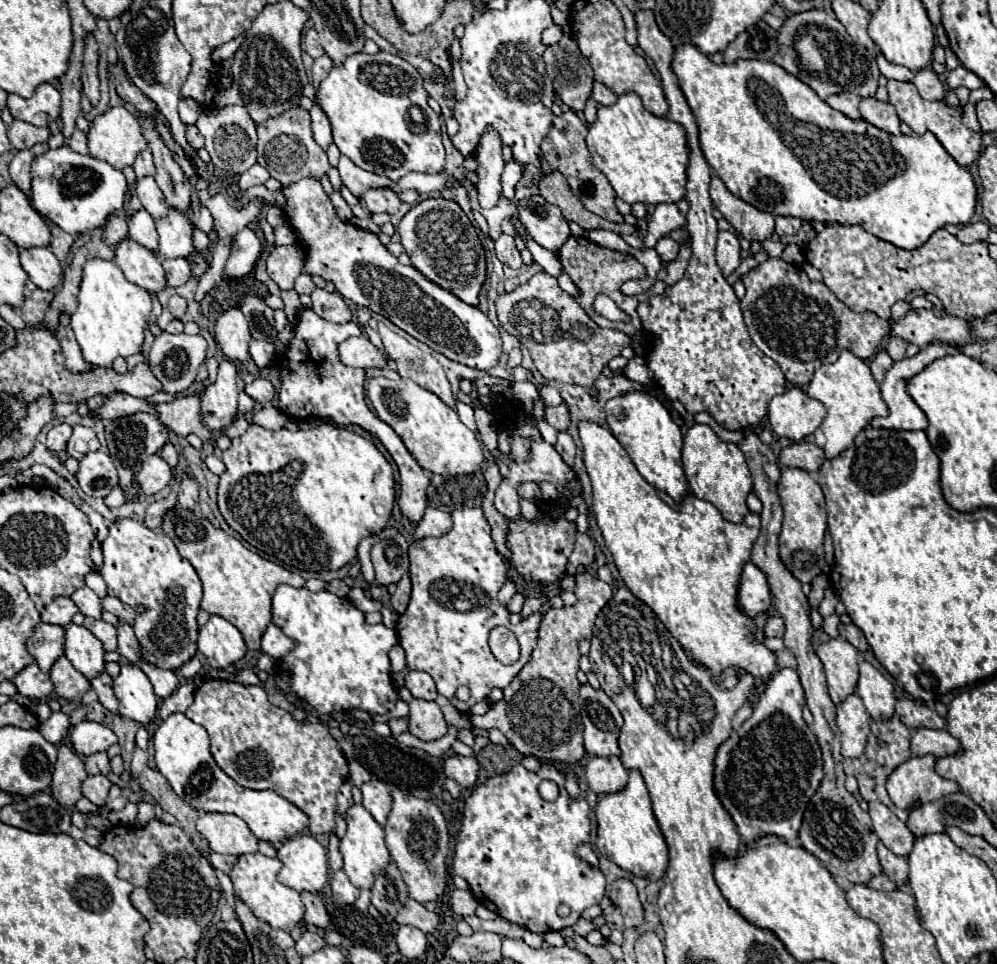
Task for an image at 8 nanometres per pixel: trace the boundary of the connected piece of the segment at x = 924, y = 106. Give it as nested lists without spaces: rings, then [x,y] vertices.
[[[889,80],[887,82],[887,90],[889,90],[889,104],[895,106],[899,118],[915,132],[915,134],[925,134],[925,132],[933,132],[935,138],[943,144],[943,148],[949,152],[949,156],[959,164],[959,166],[969,166],[979,158],[981,152],[981,134],[969,130],[963,124],[963,116],[961,110],[947,106],[945,102],[927,102],[921,100],[917,88],[913,88],[911,82],[897,82],[897,80]]]

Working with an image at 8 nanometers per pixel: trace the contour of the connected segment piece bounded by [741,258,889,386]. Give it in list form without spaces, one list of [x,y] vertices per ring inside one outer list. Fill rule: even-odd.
[[[767,258],[763,264],[755,266],[741,280],[747,288],[747,294],[741,300],[741,310],[743,310],[751,340],[757,344],[757,348],[765,356],[773,358],[781,366],[787,382],[791,382],[795,386],[807,386],[813,372],[823,362],[835,362],[841,350],[851,350],[857,358],[869,360],[877,352],[879,342],[885,336],[889,336],[889,322],[887,320],[881,320],[873,312],[857,314],[857,312],[849,310],[841,300],[835,298],[835,294],[823,282],[811,282],[801,266],[789,264],[781,258]]]

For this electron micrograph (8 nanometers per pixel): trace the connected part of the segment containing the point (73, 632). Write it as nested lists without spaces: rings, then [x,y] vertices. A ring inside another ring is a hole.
[[[69,624],[65,628],[65,658],[87,678],[93,678],[103,672],[103,654],[101,642],[85,628]]]

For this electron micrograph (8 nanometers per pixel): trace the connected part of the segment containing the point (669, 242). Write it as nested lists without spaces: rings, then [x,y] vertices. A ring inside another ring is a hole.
[[[663,236],[663,238],[657,242],[655,250],[657,250],[657,254],[661,256],[661,260],[667,264],[667,262],[671,262],[671,260],[675,260],[675,258],[677,258],[679,244],[677,244],[673,238],[667,238],[667,236]]]

